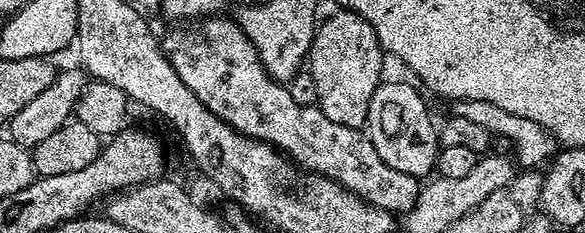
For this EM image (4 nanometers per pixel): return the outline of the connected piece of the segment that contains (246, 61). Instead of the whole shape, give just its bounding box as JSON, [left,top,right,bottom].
[163,18,419,213]

